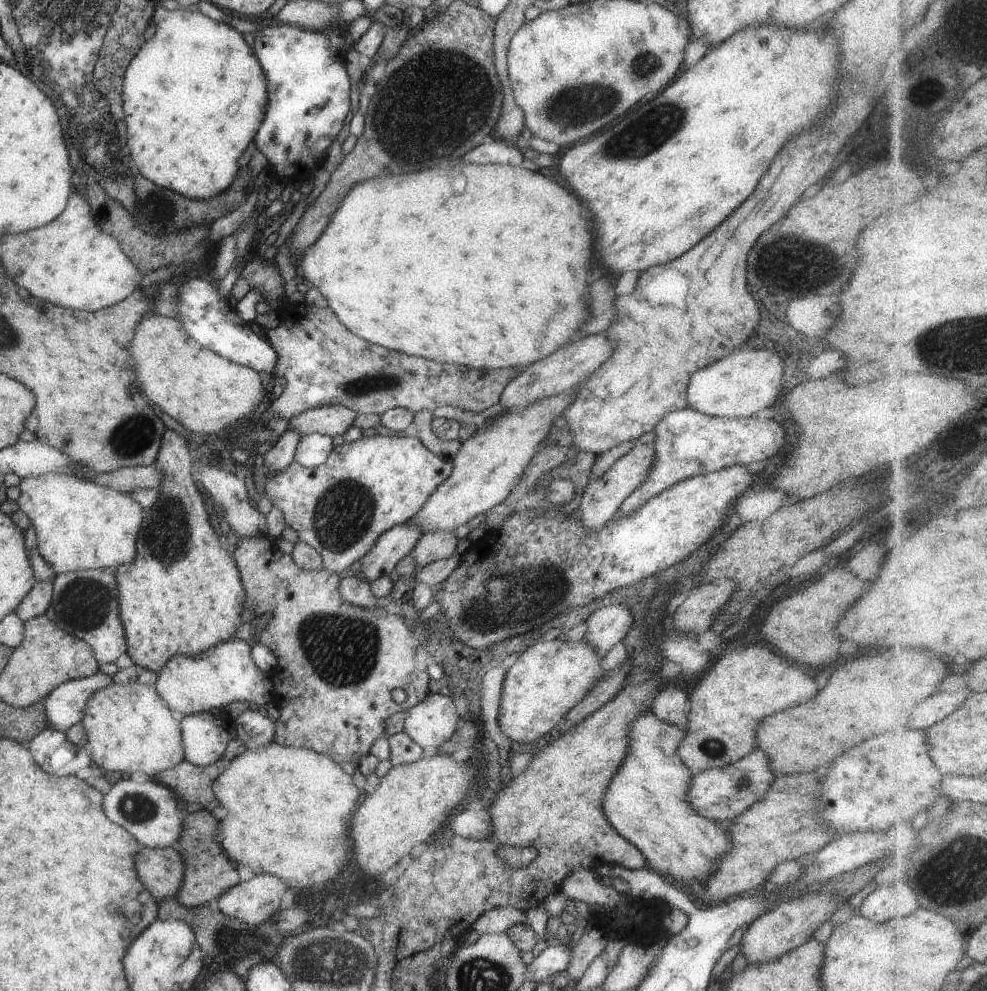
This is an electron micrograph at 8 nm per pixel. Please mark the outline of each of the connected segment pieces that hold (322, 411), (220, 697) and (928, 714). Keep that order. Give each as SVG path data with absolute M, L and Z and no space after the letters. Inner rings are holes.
M325 405L290 418L285 432L297 431L302 436L307 433L319 433L333 438L342 435L351 427L356 416L356 412L343 405Z
M241 639L218 642L196 657L172 656L156 673L154 689L160 699L177 716L189 716L203 711L224 708L237 700L247 700L264 706L272 700L272 682L251 661L250 646Z
M959 690L959 692L953 692L953 694L943 692L943 694L929 698L921 708L915 710L911 726L913 728L931 728L933 724L951 716L953 710L963 706L969 696L971 696L971 690Z

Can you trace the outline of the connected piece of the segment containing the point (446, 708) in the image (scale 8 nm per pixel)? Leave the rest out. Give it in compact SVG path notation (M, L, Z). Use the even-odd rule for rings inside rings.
M428 692L406 711L403 733L424 750L424 755L434 755L455 732L458 715L451 697Z

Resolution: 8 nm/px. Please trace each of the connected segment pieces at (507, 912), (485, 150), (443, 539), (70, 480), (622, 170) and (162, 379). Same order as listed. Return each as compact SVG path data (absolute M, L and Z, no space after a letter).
M495 907L479 915L471 926L480 935L505 933L511 926L525 923L526 912L513 907Z
M488 138L463 154L465 162L471 164L501 164L519 167L523 162L521 151L501 139Z
M455 530L423 533L409 554L416 564L413 574L430 562L449 558L456 552L457 543Z
M55 471L20 477L18 487L17 506L33 525L39 554L55 575L129 564L135 556L143 508L131 495Z
M751 26L751 28L741 28L739 32L731 34L729 38L718 42L711 47L691 68L683 70L683 74L675 78L669 86L663 88L663 92L649 98L643 106L631 110L625 118L621 118L617 124L609 126L595 138L589 138L583 144L575 144L569 150L559 154L559 172L565 178L565 182L573 188L573 192L585 200L585 204L591 210L595 218L595 244L597 244L597 254L605 268L613 272L623 273L626 270L635 272L644 271L651 265L667 264L674 258L687 252L695 246L711 228L715 228L721 220L741 204L751 190L755 188L757 180L761 178L763 170L767 170L767 164L771 164L771 158L775 152L781 148L781 144L793 136L797 136L803 130L809 130L825 112L827 106L835 98L835 86L837 86L837 66L839 66L839 54L837 54L837 40L831 34L831 30L805 30L805 28L775 28L775 26Z
M157 314L144 317L136 324L132 338L129 346L129 356L133 360L131 368L135 370L135 378L139 382L141 392L189 432L198 432L213 438L216 432L228 429L236 421L258 413L261 405L266 402L269 387L264 388L261 385L258 372L235 364L232 360L196 343L174 318Z

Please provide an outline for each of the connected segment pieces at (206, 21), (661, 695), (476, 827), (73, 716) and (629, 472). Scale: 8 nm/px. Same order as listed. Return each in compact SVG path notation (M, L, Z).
M158 1L156 2L151 20L155 26L153 37L145 41L139 47L135 56L131 58L122 80L121 104L126 126L126 145L130 152L133 168L158 187L166 188L181 196L191 199L214 198L228 190L229 184L231 184L239 169L237 167L237 159L245 148L247 148L247 144L253 140L255 132L257 132L264 117L267 102L267 87L263 69L260 67L259 61L256 60L252 47L245 44L243 35L238 33L230 24L211 20L199 11L193 12L185 9L166 11L160 8Z
M669 680L663 690L657 692L650 702L650 711L660 720L676 727L688 721L688 697L673 680Z
M461 806L445 820L445 828L450 834L480 841L491 834L492 820L486 809L474 811Z
M100 671L95 674L67 680L58 684L41 701L48 728L65 732L72 724L83 718L84 706L96 690L111 683L111 677Z
M651 443L635 444L625 453L615 460L613 464L597 479L589 480L584 486L580 503L577 508L580 523L589 531L598 531L607 521L611 520L616 508L625 500L626 496L636 486L639 486L648 475L654 460L654 448Z

